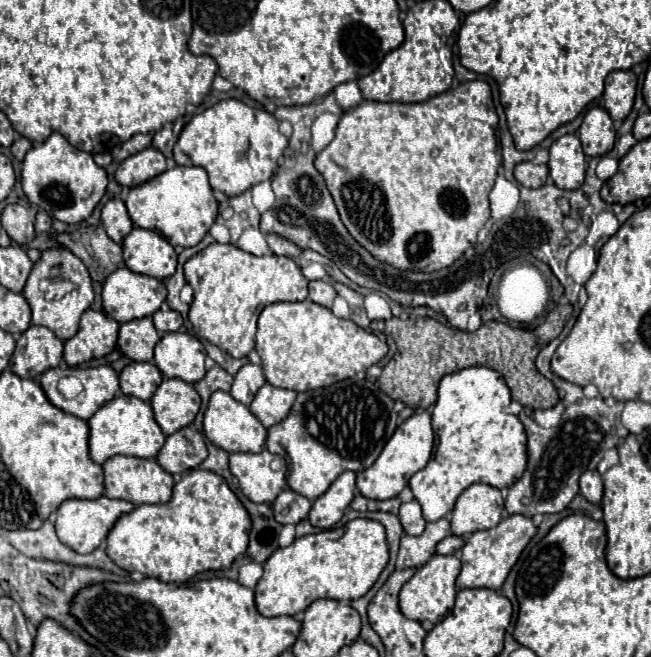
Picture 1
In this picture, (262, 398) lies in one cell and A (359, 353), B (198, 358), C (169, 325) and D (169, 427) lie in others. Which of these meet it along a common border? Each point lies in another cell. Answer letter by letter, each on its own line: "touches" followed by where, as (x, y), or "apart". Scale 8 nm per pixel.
A: touches (281, 387)
B: apart
C: apart
D: apart

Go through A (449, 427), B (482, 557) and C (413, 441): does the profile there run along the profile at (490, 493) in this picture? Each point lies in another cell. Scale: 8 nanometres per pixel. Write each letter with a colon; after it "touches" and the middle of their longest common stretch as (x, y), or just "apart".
A: touches (474, 484)
B: touches (484, 528)
C: apart

